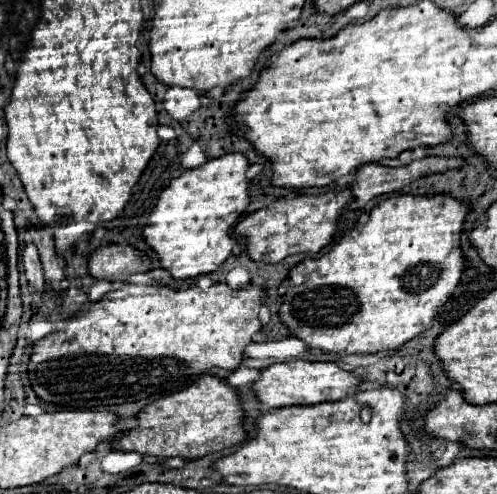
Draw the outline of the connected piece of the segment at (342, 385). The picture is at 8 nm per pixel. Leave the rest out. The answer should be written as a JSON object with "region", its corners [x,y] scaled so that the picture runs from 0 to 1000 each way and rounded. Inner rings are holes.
{"region":[[[577,727],[529,747],[505,787],[517,812],[529,816],[533,824],[573,824],[586,816],[634,820],[650,812],[682,812],[706,800],[710,787],[718,791],[722,775],[726,771],[714,767],[714,759],[682,747],[674,735],[622,735],[606,727]]]}

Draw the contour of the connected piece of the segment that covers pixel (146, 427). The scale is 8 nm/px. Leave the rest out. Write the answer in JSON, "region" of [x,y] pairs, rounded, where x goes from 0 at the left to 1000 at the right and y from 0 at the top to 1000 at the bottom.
{"region":[[[404,759],[368,791],[324,804],[276,836],[276,860],[227,893],[231,913],[272,913],[312,925],[400,929],[493,889],[489,832],[469,783],[429,759]]]}

